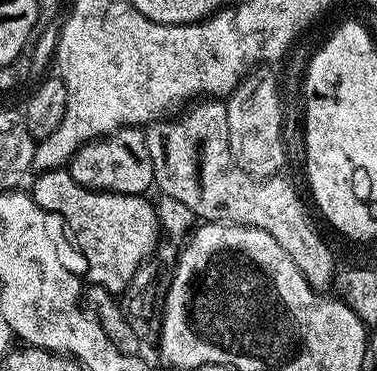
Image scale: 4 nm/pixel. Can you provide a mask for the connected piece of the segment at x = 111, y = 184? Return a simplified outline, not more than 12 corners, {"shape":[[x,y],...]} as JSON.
{"shape":[[145,130],[85,143],[67,169],[91,192],[145,196],[155,186]]}

